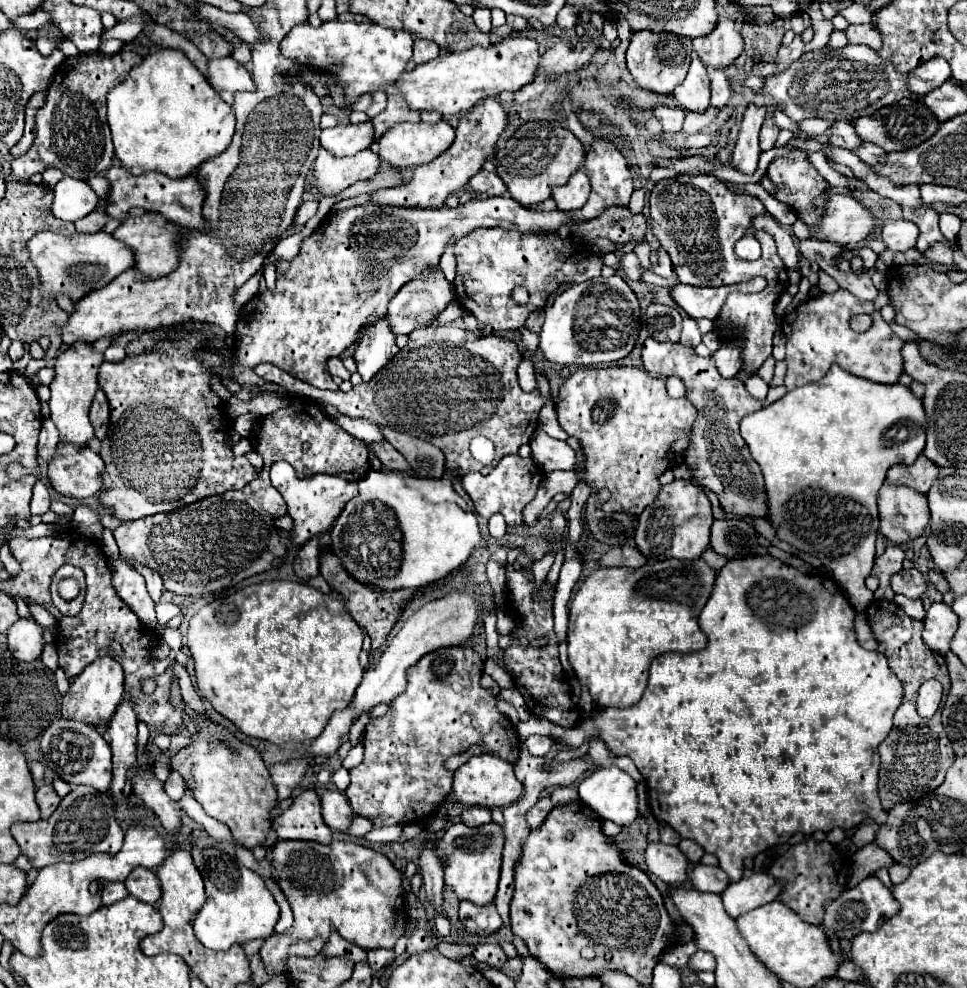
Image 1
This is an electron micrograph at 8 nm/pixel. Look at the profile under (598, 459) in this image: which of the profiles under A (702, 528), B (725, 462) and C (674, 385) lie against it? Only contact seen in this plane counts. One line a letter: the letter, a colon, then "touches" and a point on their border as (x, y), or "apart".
A: touches (650, 502)
B: touches (691, 427)
C: touches (668, 392)

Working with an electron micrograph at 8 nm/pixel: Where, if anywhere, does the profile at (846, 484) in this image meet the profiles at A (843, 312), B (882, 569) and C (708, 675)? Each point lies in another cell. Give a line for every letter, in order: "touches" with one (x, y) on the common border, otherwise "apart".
A: touches (845, 370)
B: touches (872, 566)
C: touches (845, 593)

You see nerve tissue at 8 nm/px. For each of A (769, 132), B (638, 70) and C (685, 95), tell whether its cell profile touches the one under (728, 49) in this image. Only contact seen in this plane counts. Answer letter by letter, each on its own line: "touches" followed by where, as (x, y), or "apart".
A: apart
B: touches (693, 48)
C: touches (701, 61)

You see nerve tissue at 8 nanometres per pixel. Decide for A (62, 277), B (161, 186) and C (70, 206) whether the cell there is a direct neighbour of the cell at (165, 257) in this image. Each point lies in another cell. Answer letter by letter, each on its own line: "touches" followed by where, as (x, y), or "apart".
A: touches (128, 245)
B: touches (167, 218)
C: apart

